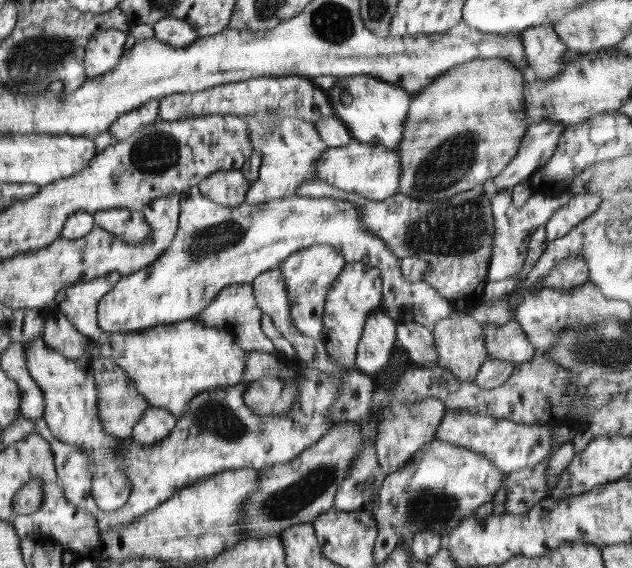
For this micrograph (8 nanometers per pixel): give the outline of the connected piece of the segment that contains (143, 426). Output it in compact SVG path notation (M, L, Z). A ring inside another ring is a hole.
M149 406L133 426L130 438L140 445L153 445L169 435L175 421L176 418L165 409Z

